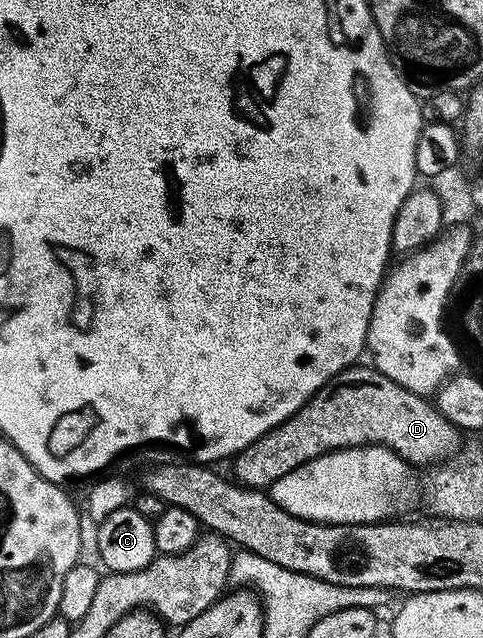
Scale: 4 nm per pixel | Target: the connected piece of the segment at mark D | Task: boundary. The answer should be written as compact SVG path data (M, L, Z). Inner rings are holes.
M372 365L361 366L347 367L333 379L328 379L290 419L275 425L267 433L263 433L263 437L232 456L232 478L243 487L269 489L275 481L287 477L287 473L299 469L304 463L310 463L312 459L318 459L329 451L341 451L345 447L388 447L409 465L444 464L456 456L453 454L456 453L457 446L458 451L462 446L459 430L443 413L437 411L436 406L426 396L403 389L403 385L391 381L391 377L387 377Z

